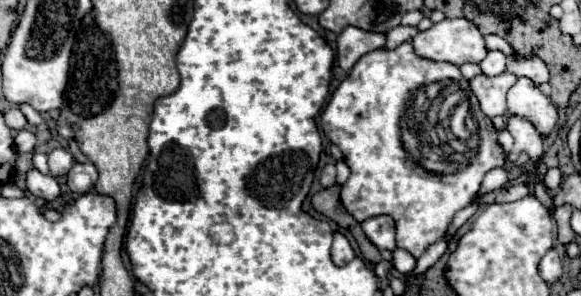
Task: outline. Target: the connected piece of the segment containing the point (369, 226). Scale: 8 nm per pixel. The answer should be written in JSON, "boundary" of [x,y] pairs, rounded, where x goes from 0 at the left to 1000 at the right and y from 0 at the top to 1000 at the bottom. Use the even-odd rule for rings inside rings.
{"boundary":[[[664,726],[630,740],[623,753],[623,780],[630,801],[654,841],[654,848],[678,848],[682,814],[678,814],[678,747]]]}

